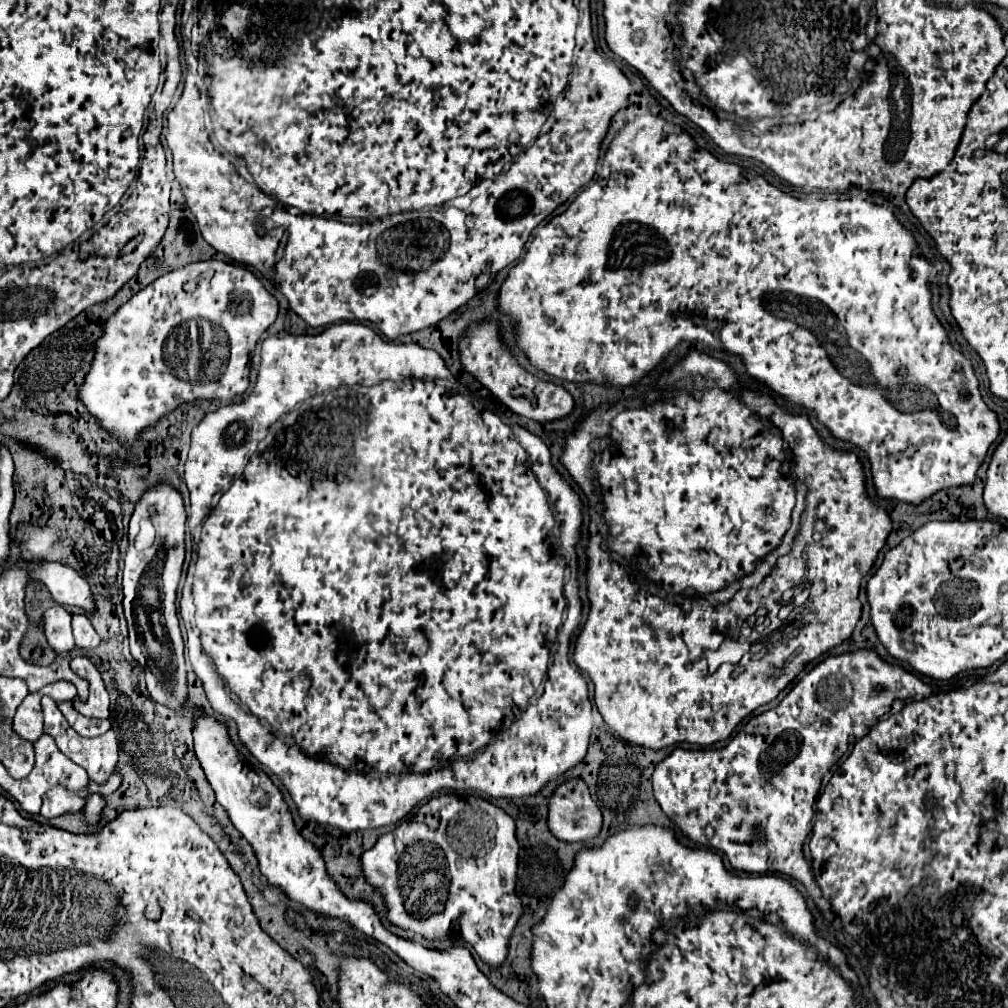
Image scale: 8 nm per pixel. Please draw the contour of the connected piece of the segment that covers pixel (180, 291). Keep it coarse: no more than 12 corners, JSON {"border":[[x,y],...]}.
{"border":[[198,261],[102,325],[78,401],[132,449],[248,389],[278,301]]}

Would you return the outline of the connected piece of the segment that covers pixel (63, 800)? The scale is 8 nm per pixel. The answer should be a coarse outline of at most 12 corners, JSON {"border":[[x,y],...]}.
{"border":[[64,787],[44,795],[46,819],[80,811],[84,793],[70,793]]}

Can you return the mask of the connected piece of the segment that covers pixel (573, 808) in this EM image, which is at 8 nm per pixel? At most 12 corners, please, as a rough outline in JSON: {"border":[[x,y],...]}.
{"border":[[582,779],[560,785],[548,827],[566,843],[602,831],[602,811]]}

